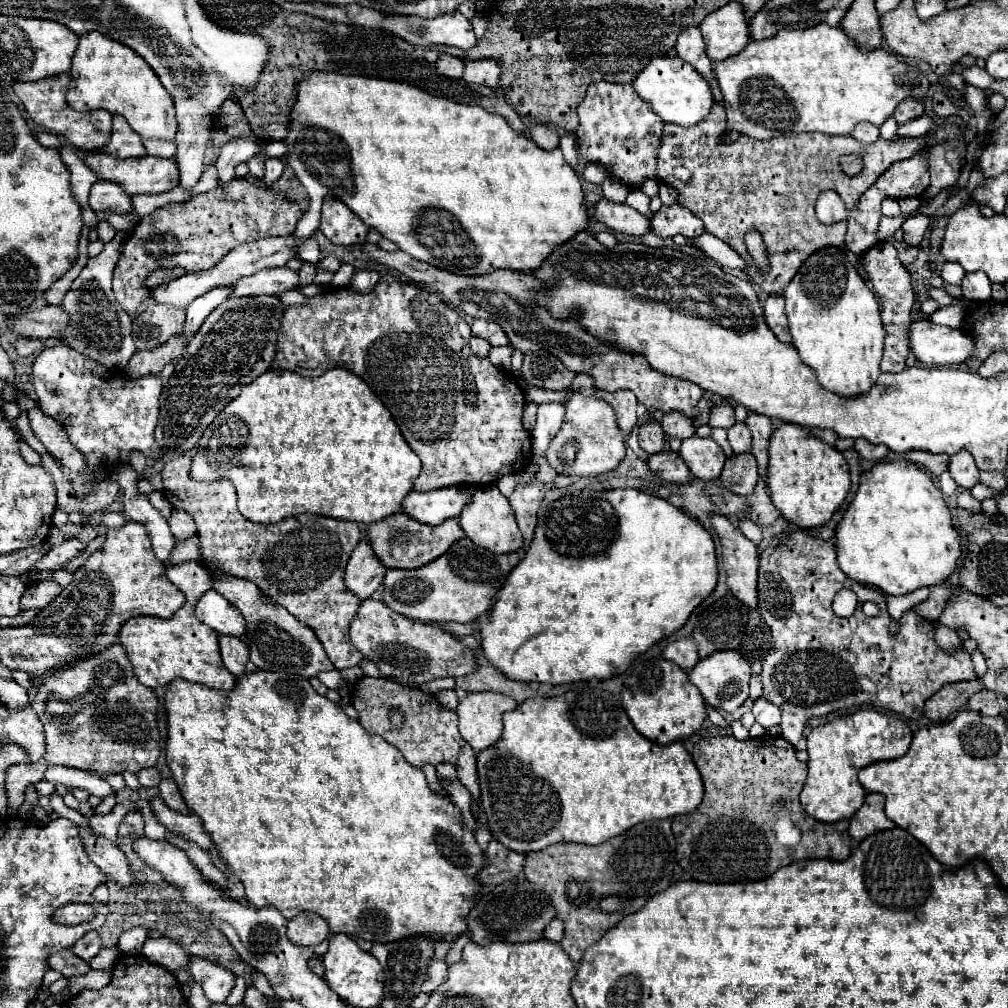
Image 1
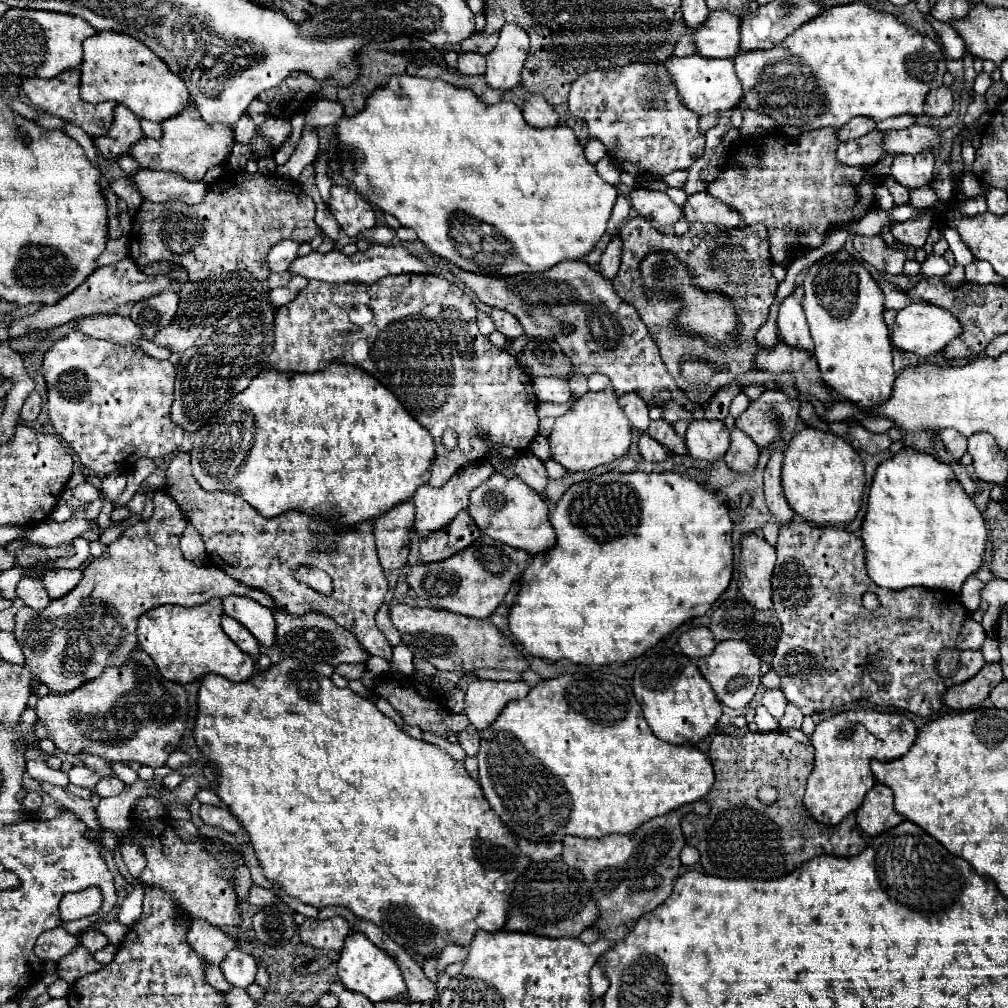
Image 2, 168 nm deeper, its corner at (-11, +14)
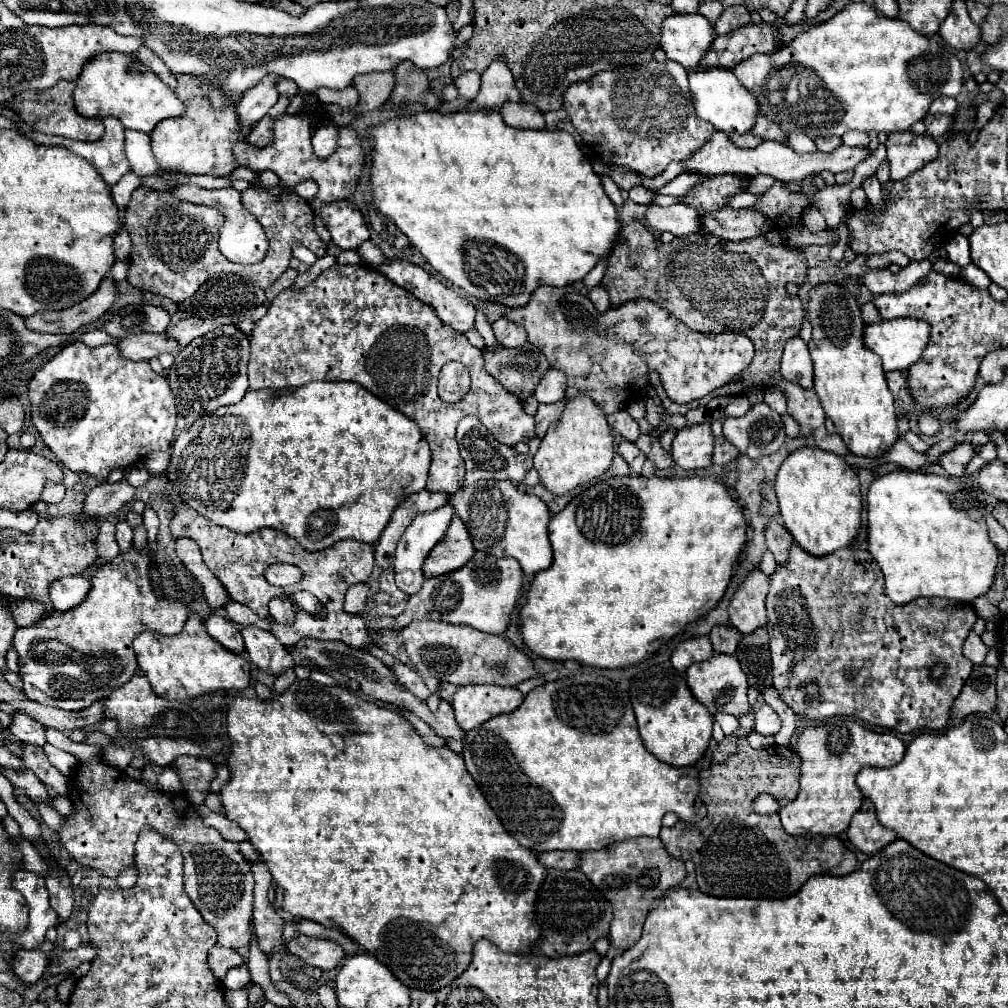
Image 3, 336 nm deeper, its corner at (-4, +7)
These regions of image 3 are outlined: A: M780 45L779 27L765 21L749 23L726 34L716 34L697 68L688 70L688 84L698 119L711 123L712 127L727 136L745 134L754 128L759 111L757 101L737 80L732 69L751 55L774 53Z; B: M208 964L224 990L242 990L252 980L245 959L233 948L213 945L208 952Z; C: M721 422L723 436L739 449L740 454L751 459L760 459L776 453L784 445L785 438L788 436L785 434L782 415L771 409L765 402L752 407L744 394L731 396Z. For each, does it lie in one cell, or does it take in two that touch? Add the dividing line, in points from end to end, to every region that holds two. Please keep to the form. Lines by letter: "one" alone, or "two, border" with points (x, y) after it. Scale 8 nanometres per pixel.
A: two, border (696, 69), (722, 66), (731, 70)
B: two, border (244, 964), (233, 966), (225, 974), (222, 981)
C: two, border (751, 405), (747, 412), (740, 416), (724, 418)

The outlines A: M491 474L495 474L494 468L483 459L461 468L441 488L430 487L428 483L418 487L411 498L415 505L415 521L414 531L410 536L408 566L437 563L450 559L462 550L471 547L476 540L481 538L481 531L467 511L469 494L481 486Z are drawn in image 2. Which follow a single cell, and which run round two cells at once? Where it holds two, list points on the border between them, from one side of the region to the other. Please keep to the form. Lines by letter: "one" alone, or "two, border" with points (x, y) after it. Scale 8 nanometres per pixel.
A: two, border (466, 509), (462, 509), (444, 527), (424, 538), (420, 538), (414, 530)

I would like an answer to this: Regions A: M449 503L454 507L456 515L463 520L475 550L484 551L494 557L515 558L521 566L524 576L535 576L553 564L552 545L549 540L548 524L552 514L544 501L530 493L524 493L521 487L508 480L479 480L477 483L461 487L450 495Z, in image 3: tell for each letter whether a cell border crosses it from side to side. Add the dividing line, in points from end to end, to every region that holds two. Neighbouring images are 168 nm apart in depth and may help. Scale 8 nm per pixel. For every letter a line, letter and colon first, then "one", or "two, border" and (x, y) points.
A: one

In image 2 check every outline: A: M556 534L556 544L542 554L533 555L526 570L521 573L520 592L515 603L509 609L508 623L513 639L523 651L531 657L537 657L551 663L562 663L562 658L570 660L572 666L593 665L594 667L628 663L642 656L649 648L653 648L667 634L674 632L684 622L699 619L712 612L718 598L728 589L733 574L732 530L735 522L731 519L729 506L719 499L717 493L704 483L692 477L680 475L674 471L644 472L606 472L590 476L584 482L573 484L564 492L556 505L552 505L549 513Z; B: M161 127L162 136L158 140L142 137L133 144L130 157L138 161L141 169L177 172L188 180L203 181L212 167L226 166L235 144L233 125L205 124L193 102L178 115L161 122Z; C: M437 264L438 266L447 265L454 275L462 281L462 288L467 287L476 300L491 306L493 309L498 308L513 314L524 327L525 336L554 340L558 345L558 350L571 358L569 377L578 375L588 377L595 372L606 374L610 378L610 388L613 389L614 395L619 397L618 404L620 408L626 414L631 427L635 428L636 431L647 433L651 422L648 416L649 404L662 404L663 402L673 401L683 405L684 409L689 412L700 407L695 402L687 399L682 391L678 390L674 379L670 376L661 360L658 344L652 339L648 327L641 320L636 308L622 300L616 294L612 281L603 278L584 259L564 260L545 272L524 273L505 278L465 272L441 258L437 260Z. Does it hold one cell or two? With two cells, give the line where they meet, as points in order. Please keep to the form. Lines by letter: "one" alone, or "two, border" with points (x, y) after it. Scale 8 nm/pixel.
A: one
B: one
C: two, border (619, 397), (627, 392), (632, 392), (639, 395), (648, 405)

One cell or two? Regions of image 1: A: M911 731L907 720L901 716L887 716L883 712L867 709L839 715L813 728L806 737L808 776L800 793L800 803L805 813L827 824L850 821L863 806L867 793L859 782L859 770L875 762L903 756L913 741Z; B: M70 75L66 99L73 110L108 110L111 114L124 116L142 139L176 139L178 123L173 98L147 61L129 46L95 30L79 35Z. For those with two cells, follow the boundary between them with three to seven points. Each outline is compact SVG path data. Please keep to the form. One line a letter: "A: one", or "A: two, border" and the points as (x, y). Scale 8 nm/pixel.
A: one
B: one

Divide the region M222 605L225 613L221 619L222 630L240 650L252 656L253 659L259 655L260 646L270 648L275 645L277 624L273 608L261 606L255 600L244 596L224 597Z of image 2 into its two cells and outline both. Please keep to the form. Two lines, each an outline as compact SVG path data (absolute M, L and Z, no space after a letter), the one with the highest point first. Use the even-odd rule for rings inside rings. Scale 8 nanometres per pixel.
M244 596L224 597L222 605L224 613L241 622L259 646L270 648L275 645L277 624L273 608L261 606Z
M225 613L222 615L221 626L224 633L231 638L232 642L234 642L240 650L252 656L252 659L259 655L260 646L258 642L241 622L234 620L234 618Z

